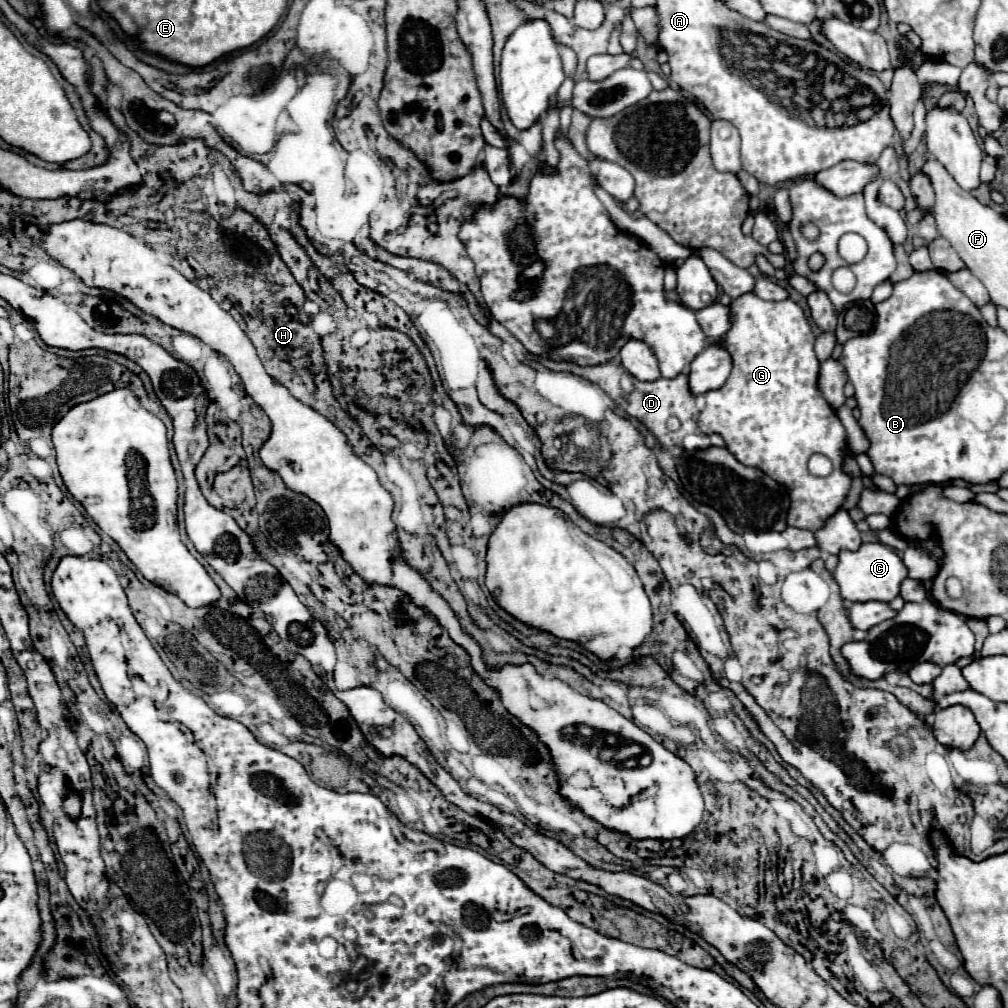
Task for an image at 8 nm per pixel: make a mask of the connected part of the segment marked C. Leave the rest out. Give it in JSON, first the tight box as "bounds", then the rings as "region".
{"bounds":[833,543,907,603],"region":[[[863,543],[857,551],[841,551],[839,563],[833,571],[833,579],[841,589],[841,597],[847,603],[865,601],[893,601],[899,595],[899,585],[907,577],[907,569],[901,557],[883,543]]]}

